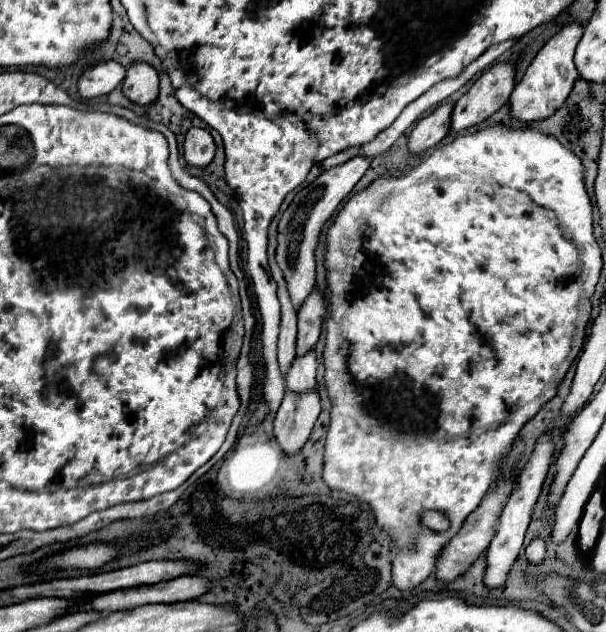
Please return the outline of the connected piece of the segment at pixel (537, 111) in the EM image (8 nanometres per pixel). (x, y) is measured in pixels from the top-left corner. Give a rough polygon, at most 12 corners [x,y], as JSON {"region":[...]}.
{"region":[[566,24],[536,54],[510,94],[510,116],[552,116],[580,78],[584,34]]}

